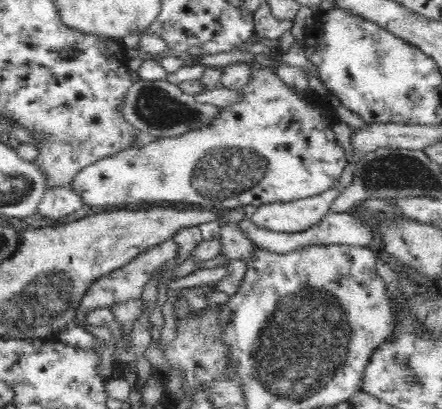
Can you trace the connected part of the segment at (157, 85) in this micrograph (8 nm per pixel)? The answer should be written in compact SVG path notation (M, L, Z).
M167 80L134 82L127 94L125 105L121 108L125 119L136 127L144 137L170 137L180 135L188 130L208 127L220 109L204 105L194 100L194 96L184 93L176 84Z

